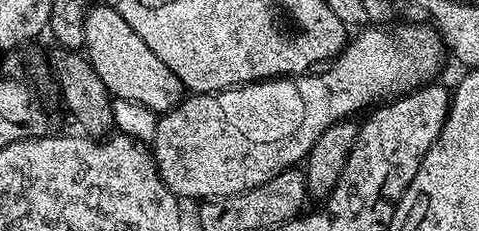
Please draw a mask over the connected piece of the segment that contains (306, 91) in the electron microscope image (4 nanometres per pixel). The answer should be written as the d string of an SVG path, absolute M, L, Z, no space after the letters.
M368 25L360 30L364 29L365 31L358 32L353 39L351 36L351 38L345 42L344 50L325 66L328 67L325 71L317 70L315 73L305 73L295 77L261 79L254 83L246 83L243 87L227 88L219 92L219 94L198 95L192 93L181 99L180 106L175 107L173 111L163 112L156 120L156 135L150 141L150 150L152 152L152 158L156 160L158 173L162 177L162 181L165 185L184 201L187 201L187 199L196 199L195 201L221 199L227 195L237 195L243 191L254 189L258 185L262 185L274 177L278 177L283 171L293 170L297 164L307 159L310 149L314 145L314 141L318 141L318 137L322 137L322 133L330 125L347 120L349 117L352 117L352 114L354 114L355 111L360 110L362 107L369 106L368 108L371 108L381 101L388 101L393 97L406 95L409 91L421 85L427 85L433 82L433 80L439 76L436 74L444 67L444 55L446 59L444 41L440 38L435 27L431 25L404 25L404 28L402 28L401 31L388 31L392 29L385 29L380 25Z

